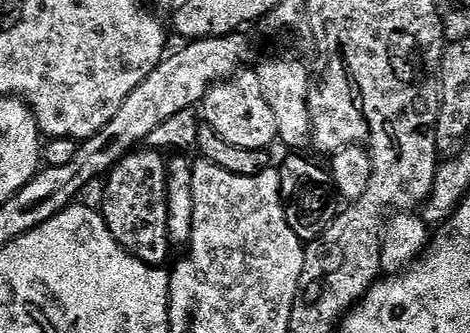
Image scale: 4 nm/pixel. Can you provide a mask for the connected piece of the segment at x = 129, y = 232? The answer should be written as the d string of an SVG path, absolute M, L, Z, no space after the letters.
M156 149L130 151L114 165L106 176L102 214L114 241L122 245L129 255L149 265L164 265L168 259L168 165L165 156Z

